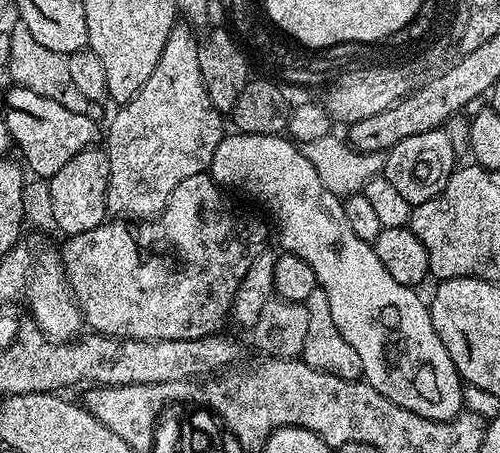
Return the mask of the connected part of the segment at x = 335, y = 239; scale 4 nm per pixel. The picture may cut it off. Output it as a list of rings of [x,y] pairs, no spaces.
[[[230,132],[222,137],[219,147],[215,147],[215,155],[207,172],[226,190],[238,189],[241,193],[250,193],[255,200],[262,201],[269,208],[281,232],[280,248],[284,252],[299,255],[299,259],[310,264],[311,271],[315,271],[318,286],[327,295],[327,303],[331,303],[331,319],[335,319],[339,335],[343,335],[343,339],[355,347],[359,363],[363,363],[364,380],[375,387],[379,395],[432,421],[452,421],[462,412],[463,382],[451,355],[447,355],[447,347],[443,347],[443,339],[439,339],[431,323],[426,298],[421,298],[416,288],[391,279],[387,267],[379,263],[379,255],[375,255],[372,244],[359,239],[359,235],[351,231],[351,223],[347,223],[345,218],[342,198],[323,185],[315,167],[288,136]]]

